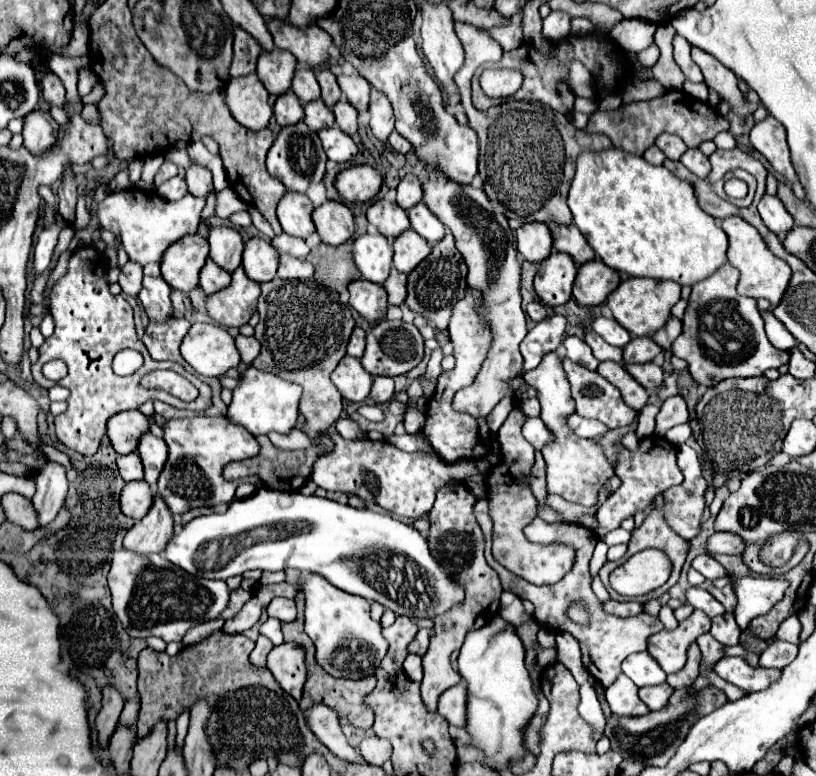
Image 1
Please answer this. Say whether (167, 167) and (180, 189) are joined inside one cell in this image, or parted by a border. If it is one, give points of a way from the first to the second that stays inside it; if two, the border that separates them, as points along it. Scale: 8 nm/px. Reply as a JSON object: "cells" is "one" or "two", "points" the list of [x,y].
{"cells":"two","points":[[157,187],[161,186],[164,182],[167,182],[172,178],[178,177]]}

